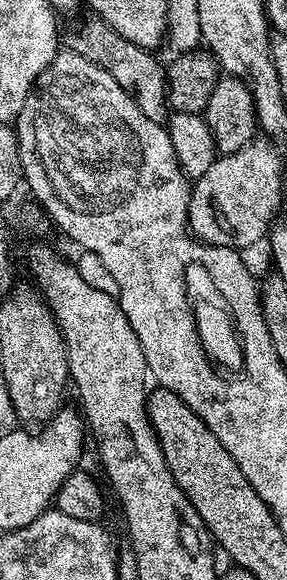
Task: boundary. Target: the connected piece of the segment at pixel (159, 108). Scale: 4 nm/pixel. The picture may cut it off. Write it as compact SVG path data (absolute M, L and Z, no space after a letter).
M89 18L79 27L72 28L67 35L65 32L65 46L104 69L104 73L108 73L108 77L112 77L112 81L116 81L116 85L120 85L120 89L124 89L124 93L136 101L140 113L144 113L148 121L165 124L168 119L167 72L163 65L158 64L157 54L132 45L132 41L120 37L120 33L116 33L116 29L109 27L102 19Z

